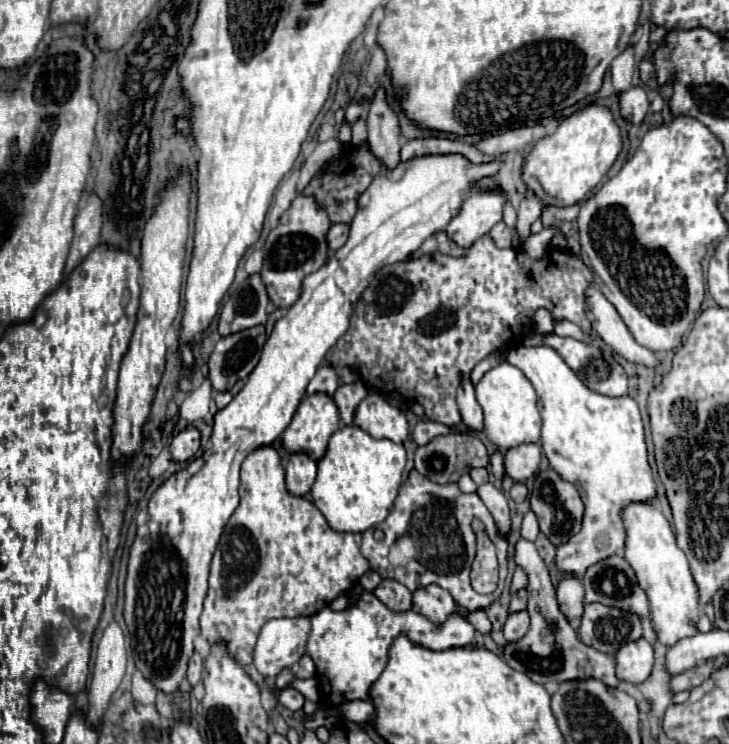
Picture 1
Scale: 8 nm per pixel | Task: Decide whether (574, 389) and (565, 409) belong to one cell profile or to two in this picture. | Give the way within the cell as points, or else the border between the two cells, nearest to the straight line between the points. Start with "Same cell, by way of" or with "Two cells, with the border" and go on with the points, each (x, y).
Same cell, by way of (566, 399)

